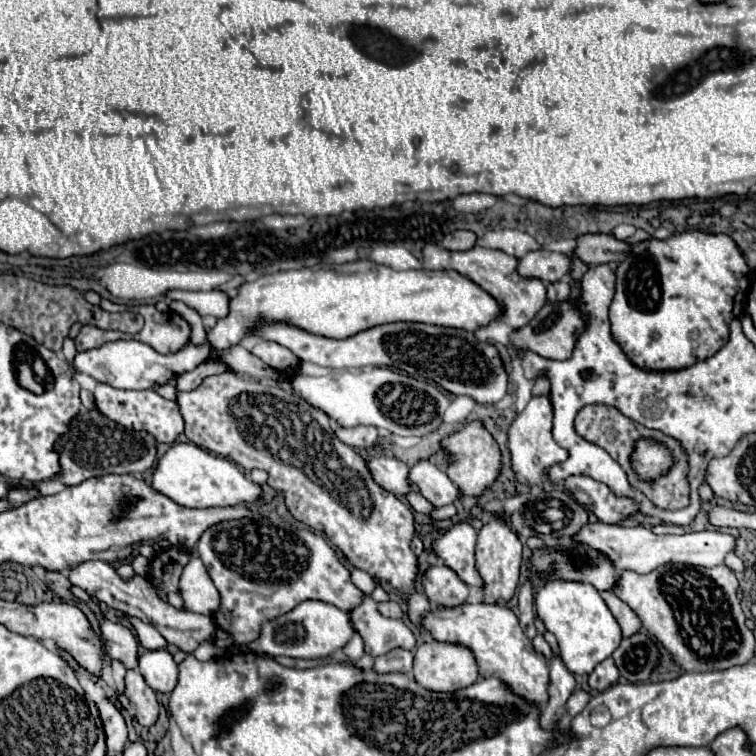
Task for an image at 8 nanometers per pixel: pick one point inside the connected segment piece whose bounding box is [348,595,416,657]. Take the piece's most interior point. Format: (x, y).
(380, 634)

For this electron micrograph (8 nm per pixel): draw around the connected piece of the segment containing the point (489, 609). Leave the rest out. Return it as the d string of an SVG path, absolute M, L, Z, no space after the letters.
M462 603L458 607L436 607L422 617L422 627L436 641L470 647L482 677L498 677L500 681L508 683L520 697L534 701L536 705L546 703L548 661L532 647L532 641L522 633L514 611L508 607L496 603Z

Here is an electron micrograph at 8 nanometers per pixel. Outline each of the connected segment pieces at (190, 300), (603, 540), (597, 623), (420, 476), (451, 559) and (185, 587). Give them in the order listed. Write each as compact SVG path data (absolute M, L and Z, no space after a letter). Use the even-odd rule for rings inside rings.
M170 291L170 299L186 303L190 309L204 315L226 317L228 315L228 295L222 291Z
M588 523L580 533L574 535L576 541L588 543L592 549L608 555L618 569L632 569L636 573L650 573L666 563L686 563L700 567L722 565L724 557L736 549L736 537L724 531L690 531L684 535L656 535L646 527L622 527L608 523Z
M546 581L536 593L536 611L550 633L556 635L562 661L572 673L590 673L602 659L610 657L622 641L620 625L606 607L600 593L588 583L576 581Z
M420 461L410 467L410 479L420 487L420 493L436 507L450 505L458 499L458 487L442 469L428 461Z
M456 523L446 535L434 541L434 551L458 577L472 587L482 587L482 577L476 569L476 529L470 523Z
M192 557L184 567L178 583L178 593L184 601L184 609L202 615L214 615L220 607L220 595L208 577L206 567L198 557Z

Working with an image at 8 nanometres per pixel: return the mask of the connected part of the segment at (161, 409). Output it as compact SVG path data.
M98 383L96 389L94 389L94 399L96 399L96 409L102 415L106 415L108 419L124 425L126 429L146 431L146 433L154 435L154 439L158 443L172 443L184 431L184 419L180 415L178 403L160 397L154 389L146 389L146 391L122 391L122 389L110 387L106 383Z

